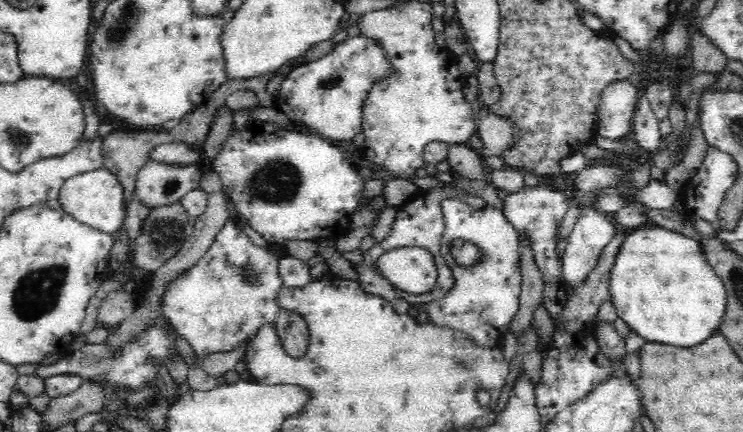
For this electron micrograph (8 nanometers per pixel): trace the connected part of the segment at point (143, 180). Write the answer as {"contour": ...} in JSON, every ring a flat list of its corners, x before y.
{"contour":[[150,160,138,172,135,195,148,208,169,205,200,186,202,174,198,162,182,166]]}

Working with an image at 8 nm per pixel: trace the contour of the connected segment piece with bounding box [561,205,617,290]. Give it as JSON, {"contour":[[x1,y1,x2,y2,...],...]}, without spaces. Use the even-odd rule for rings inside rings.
{"contour":[[580,205,580,210,581,218,572,230,572,234,568,236,569,243,561,255,564,280,573,290,578,290,585,283,590,271,599,263,604,247,617,235,617,225,612,225,605,214,598,212,594,206]]}

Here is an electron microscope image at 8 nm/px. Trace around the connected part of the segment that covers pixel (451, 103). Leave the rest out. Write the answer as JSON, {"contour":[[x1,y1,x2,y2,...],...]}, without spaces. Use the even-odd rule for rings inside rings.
{"contour":[[408,1,402,2,394,7,382,9,382,10,374,10,372,12,365,12,364,14,359,15,356,22,354,24,357,28,360,28,361,34,372,39,376,39,382,48,384,48,384,53,386,53,386,57,390,59,390,63,392,63,392,74,388,79,384,81,374,83,371,87,370,92,368,92,368,96,366,100,364,100,363,104,363,112,361,114,361,127,363,128,361,131,364,132,365,136,365,144,363,148,360,149,360,153,364,155,364,158,367,158,369,161,375,162,376,164,381,165,381,170,372,169,372,171,376,171,376,175,382,179,384,182,388,182,391,184,391,181,397,179,400,182,404,182,408,178,416,175,416,169,420,167,424,167,425,159,423,158,424,150,426,146,433,141,446,142,448,144,467,144,470,142,472,136,474,136,474,132,476,132,477,120,474,119,474,112,472,111,472,106,468,104,468,100,466,100,464,96,464,92,462,92,463,85,462,84,462,72,458,69,457,61,454,59,451,51,448,47,440,47,436,44,436,36,434,35,434,29,432,29,432,5,431,3,425,3,420,1]]}

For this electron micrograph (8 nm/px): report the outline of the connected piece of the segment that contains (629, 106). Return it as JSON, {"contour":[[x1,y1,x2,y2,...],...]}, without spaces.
{"contour":[[630,78,617,81,603,91,599,107,597,134,602,138,620,140,631,132,637,102,641,96]]}

